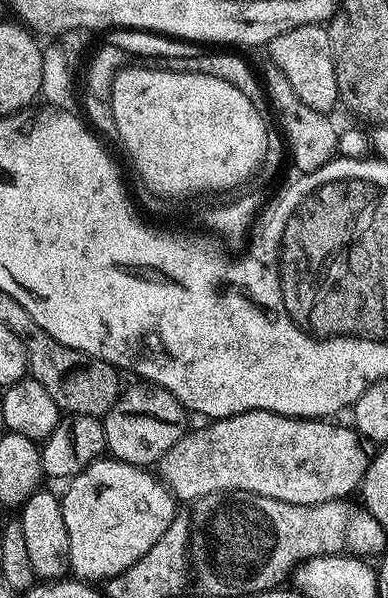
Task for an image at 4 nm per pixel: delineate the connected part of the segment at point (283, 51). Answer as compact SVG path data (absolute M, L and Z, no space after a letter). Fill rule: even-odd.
M312 24L299 26L299 30L287 30L287 34L279 34L279 38L270 42L267 46L268 52L271 63L279 66L283 74L287 74L287 82L291 82L297 100L307 102L311 110L319 110L326 114L332 113L333 107L338 107L337 79L328 27Z

